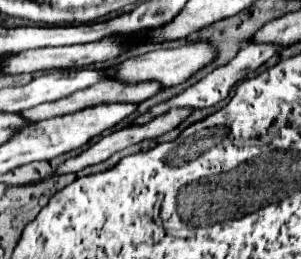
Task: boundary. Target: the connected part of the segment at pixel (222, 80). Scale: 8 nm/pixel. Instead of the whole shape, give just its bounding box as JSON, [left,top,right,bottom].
[134,43,284,123]

